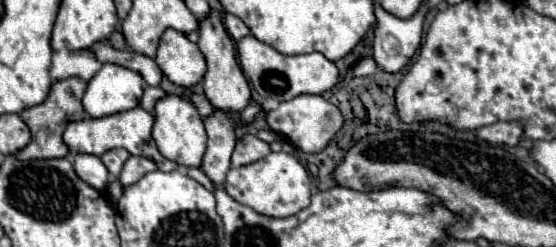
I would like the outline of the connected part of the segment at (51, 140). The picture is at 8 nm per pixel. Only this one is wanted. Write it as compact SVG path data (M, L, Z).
M76 76L68 78L68 80L60 80L60 82L52 84L50 94L48 94L48 98L42 104L26 108L20 114L20 118L28 124L28 128L32 132L32 140L30 140L30 144L24 150L20 150L16 154L16 158L20 158L20 160L66 158L68 152L70 152L70 148L64 144L62 134L64 134L68 122L72 122L72 120L84 120L86 118L86 112L82 108L82 94L84 94L84 90L86 90L86 82L80 80L80 78L76 78Z

